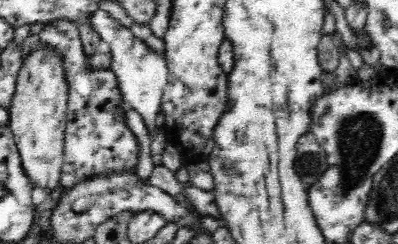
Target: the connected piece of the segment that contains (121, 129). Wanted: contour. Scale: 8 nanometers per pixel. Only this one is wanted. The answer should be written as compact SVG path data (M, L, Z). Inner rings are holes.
M58 20L54 24L43 26L39 35L43 44L53 46L57 50L58 56L63 58L62 67L65 68L66 81L69 84L68 104L66 104L65 154L61 179L59 180L60 188L64 188L64 191L82 180L89 179L90 176L106 176L110 175L112 171L133 171L138 164L140 154L138 138L124 121L124 108L121 108L121 106L125 103L125 100L120 92L117 76L111 68L93 68L91 66L91 56L88 56L84 51L78 27L73 22Z

